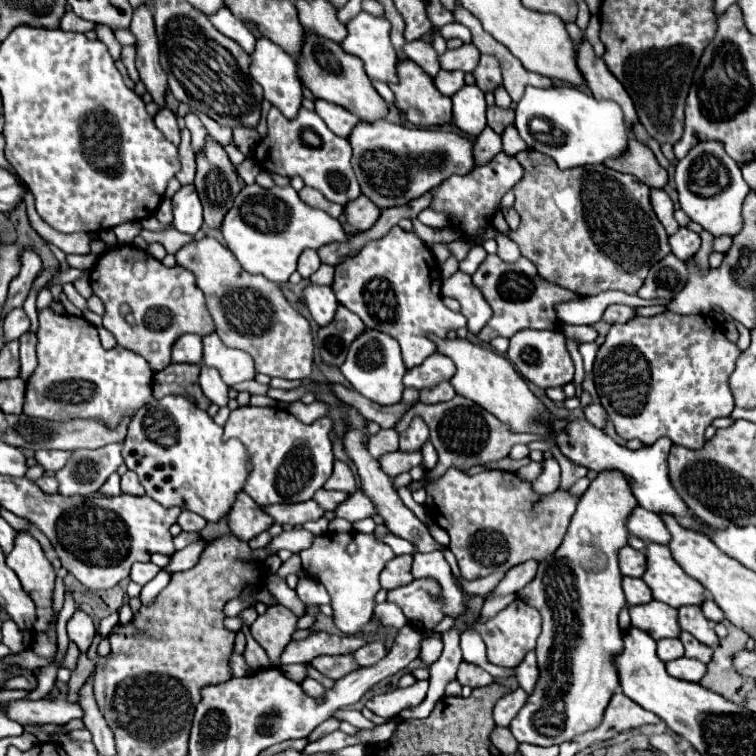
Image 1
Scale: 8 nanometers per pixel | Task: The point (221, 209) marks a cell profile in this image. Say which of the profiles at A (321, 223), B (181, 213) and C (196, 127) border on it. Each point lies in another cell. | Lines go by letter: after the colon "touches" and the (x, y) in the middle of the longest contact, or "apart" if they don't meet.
A: touches (232, 206)
B: touches (200, 203)
C: touches (204, 146)

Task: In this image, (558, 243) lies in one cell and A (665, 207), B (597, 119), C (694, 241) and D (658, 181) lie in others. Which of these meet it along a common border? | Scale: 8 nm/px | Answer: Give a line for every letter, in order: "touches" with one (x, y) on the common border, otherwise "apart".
A: touches (656, 214)
B: touches (556, 162)
C: touches (669, 245)
D: touches (627, 173)

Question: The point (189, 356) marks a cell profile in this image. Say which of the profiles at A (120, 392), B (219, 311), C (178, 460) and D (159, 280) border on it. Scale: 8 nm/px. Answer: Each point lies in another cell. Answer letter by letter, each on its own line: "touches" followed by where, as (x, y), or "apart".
A: apart
B: apart
C: apart
D: touches (179, 339)

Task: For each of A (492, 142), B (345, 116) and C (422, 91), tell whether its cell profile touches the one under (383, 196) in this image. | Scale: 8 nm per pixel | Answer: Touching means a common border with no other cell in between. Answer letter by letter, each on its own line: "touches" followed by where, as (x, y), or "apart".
A: touches (472, 153)
B: touches (353, 129)
C: touches (421, 127)

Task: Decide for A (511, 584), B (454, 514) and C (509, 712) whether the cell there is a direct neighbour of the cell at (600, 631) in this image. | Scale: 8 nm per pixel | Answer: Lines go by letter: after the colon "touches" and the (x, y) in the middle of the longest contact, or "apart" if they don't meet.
A: touches (530, 581)
B: touches (564, 534)
C: touches (519, 711)

